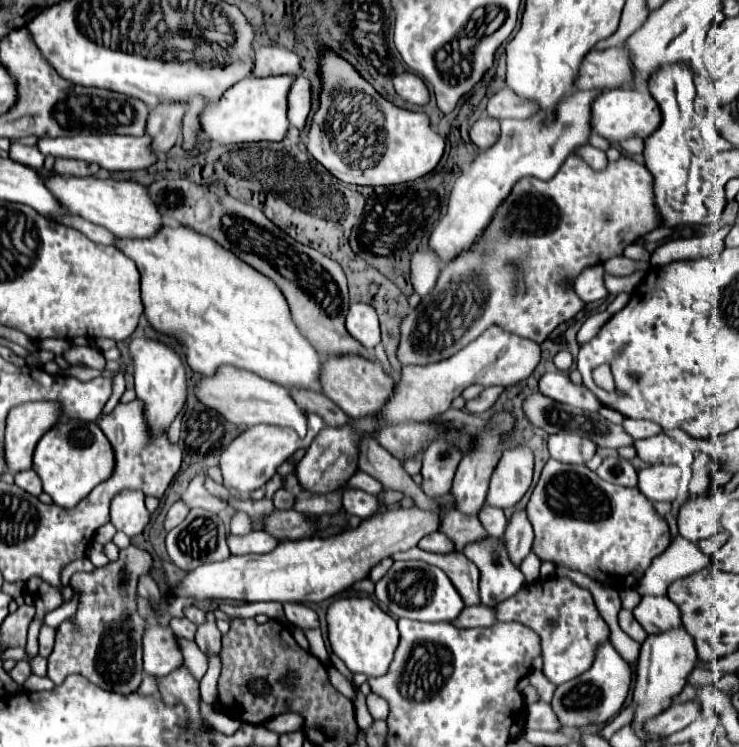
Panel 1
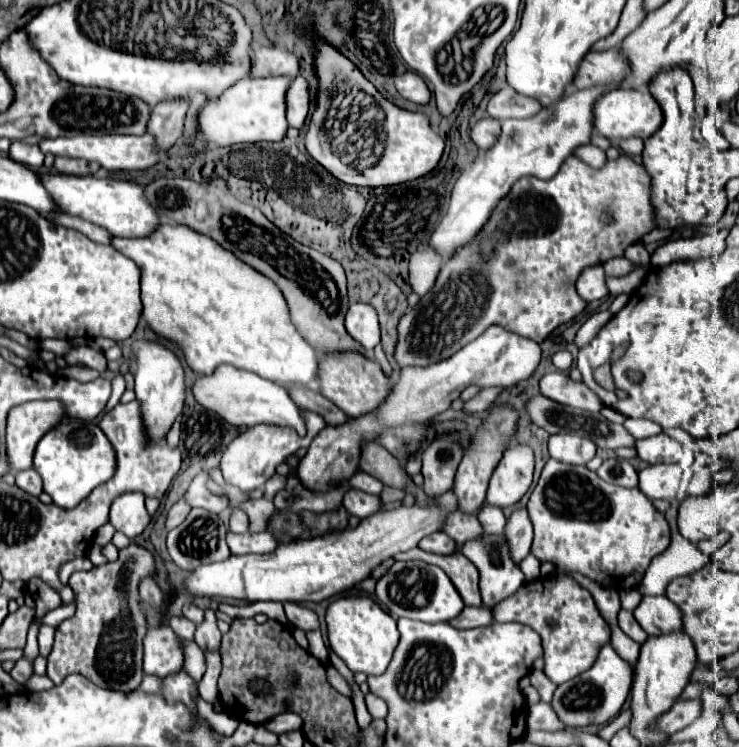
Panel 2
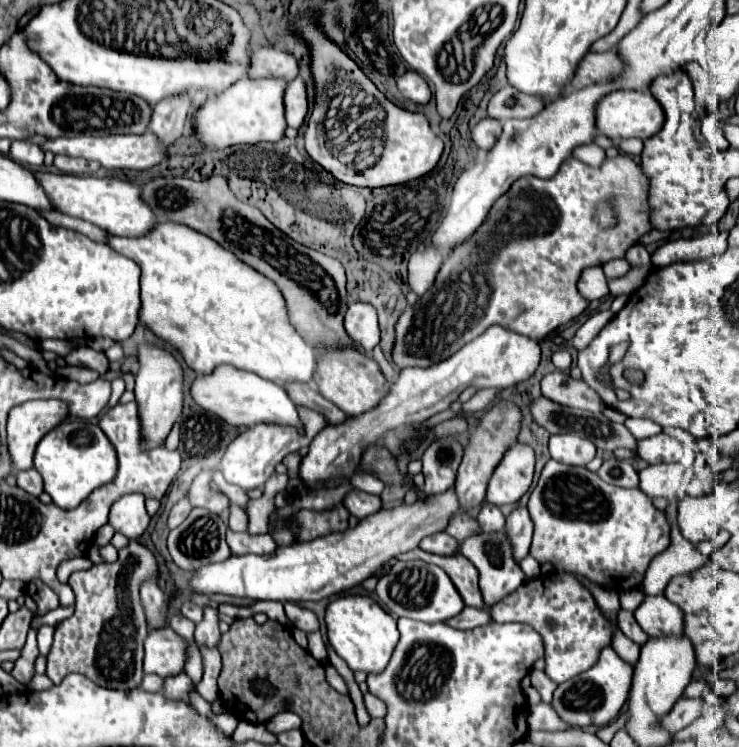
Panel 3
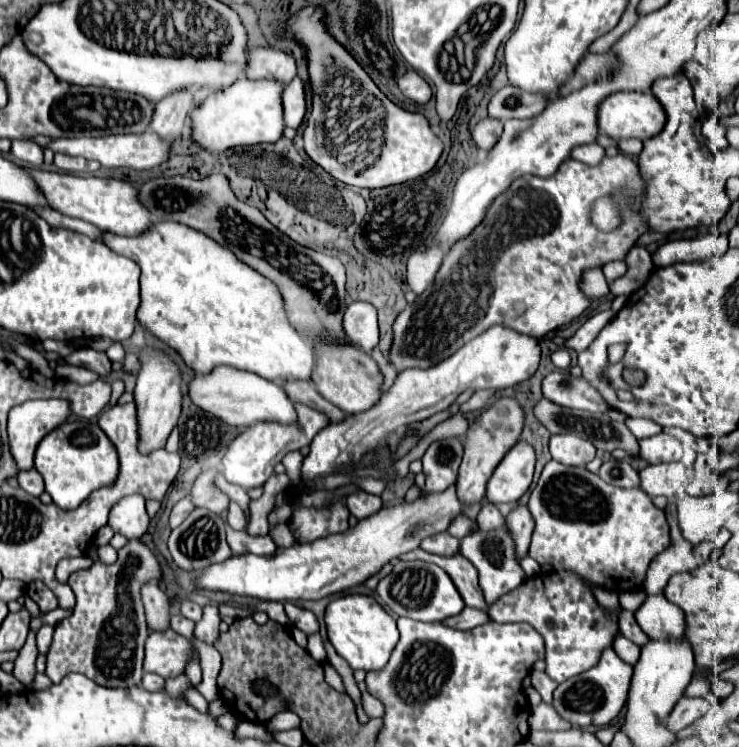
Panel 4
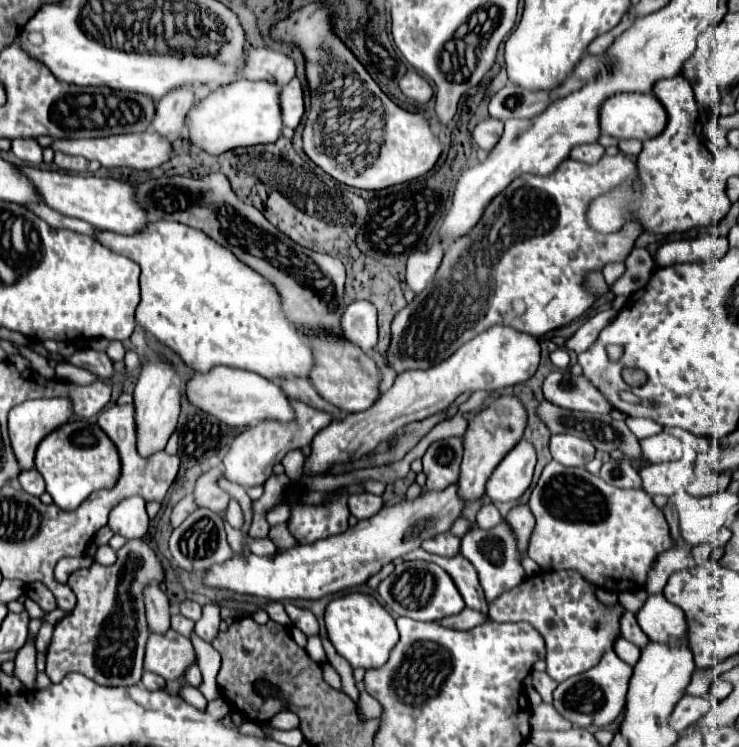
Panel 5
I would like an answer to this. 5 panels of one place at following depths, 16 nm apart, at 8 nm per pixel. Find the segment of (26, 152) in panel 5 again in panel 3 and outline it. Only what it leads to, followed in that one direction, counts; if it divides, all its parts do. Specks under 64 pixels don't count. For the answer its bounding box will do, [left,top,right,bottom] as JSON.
[10,140,44,168]

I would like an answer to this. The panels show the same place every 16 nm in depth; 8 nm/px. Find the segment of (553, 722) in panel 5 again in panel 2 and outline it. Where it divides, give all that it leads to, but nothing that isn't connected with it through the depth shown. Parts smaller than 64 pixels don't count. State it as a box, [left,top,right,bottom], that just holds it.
[526,702,564,730]

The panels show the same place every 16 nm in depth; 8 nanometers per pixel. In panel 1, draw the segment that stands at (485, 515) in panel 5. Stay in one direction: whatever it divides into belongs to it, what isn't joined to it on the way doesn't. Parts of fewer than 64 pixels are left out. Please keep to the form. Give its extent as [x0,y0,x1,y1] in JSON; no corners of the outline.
[478,506,508,538]

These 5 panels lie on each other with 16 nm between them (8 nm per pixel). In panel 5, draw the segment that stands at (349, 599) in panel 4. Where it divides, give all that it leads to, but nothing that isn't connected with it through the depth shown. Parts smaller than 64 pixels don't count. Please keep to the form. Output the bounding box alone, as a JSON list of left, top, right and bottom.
[326,594,398,668]

